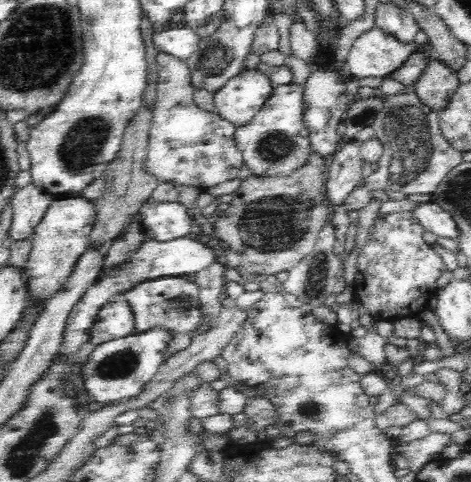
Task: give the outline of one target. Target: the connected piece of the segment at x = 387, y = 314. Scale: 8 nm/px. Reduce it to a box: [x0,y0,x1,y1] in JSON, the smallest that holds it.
[354,213,447,321]

